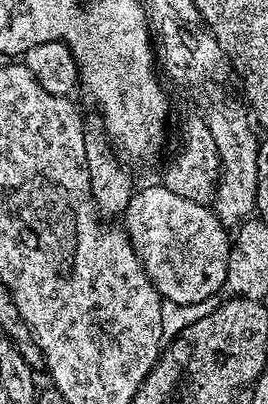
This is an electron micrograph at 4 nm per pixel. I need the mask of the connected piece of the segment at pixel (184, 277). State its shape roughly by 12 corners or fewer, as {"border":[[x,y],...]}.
{"border":[[156,183],[124,231],[161,299],[226,286],[231,237],[206,204]]}

